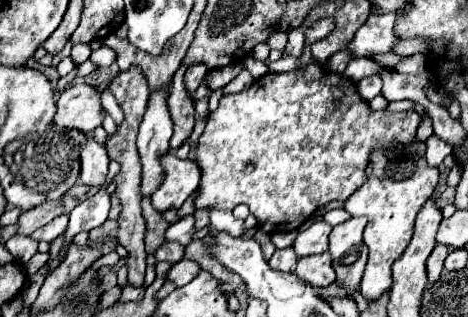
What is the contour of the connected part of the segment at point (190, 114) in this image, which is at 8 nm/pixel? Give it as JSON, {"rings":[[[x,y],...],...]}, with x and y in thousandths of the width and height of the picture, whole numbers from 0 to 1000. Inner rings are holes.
{"rings":[[[378,224],[378,237],[370,243],[370,287],[357,312],[361,350],[365,350],[365,375],[374,394],[370,432],[365,432],[365,470],[382,470],[404,426],[412,420],[412,394],[417,394],[417,325],[395,325],[395,256],[391,256],[391,224]]]}

